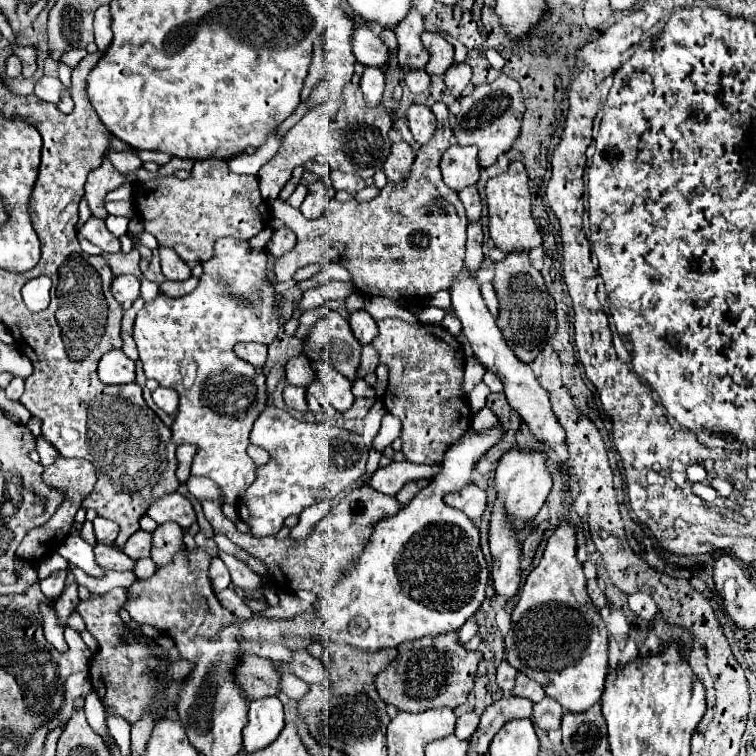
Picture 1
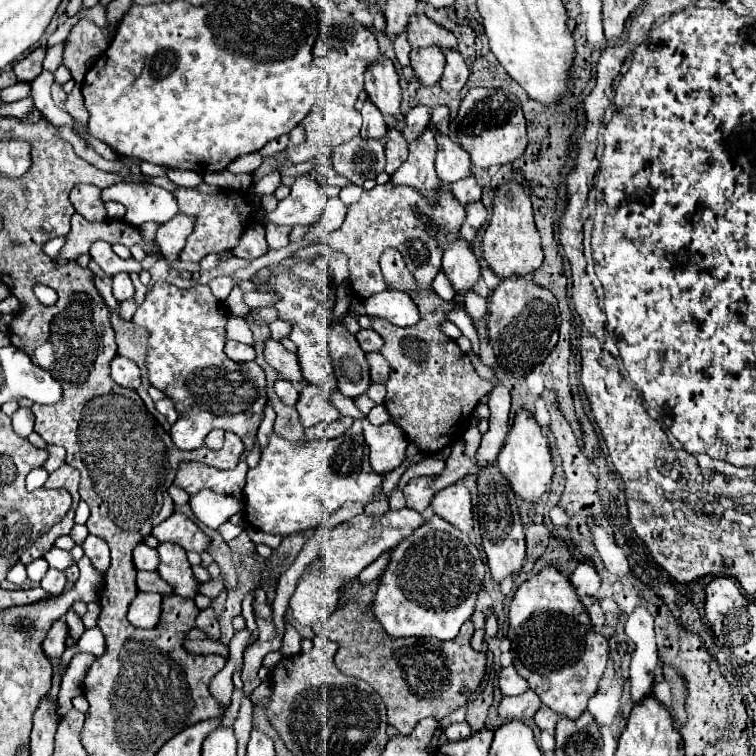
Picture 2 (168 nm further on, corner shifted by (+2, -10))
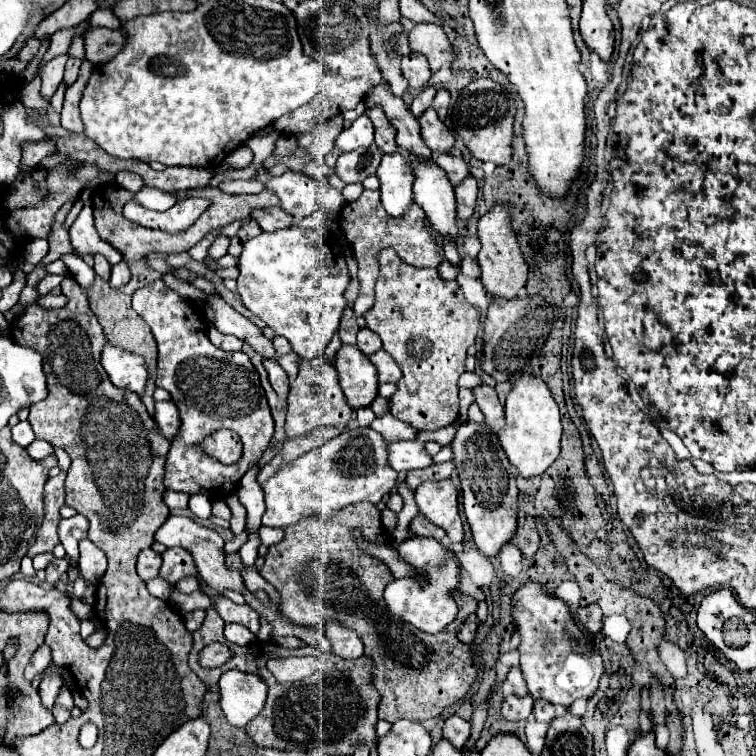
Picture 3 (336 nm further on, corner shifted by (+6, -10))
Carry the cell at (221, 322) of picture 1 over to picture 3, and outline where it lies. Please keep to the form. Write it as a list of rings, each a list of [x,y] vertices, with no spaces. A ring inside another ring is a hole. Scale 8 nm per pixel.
[[[155,280],[155,282],[147,284],[145,288],[137,290],[133,294],[133,310],[149,324],[149,328],[157,340],[157,346],[159,346],[155,384],[159,388],[165,388],[171,394],[173,402],[179,408],[179,414],[181,414],[181,428],[179,428],[177,436],[173,438],[173,446],[169,450],[167,464],[165,464],[165,488],[175,490],[175,492],[185,492],[185,494],[197,494],[197,492],[205,490],[207,496],[213,500],[229,496],[231,492],[237,490],[243,474],[261,458],[261,454],[265,452],[265,448],[269,446],[271,436],[273,436],[273,416],[267,406],[267,398],[263,396],[263,388],[261,388],[257,370],[253,368],[247,354],[225,352],[225,350],[213,346],[211,340],[207,338],[207,322],[203,318],[201,308],[197,308],[187,298],[181,298],[177,292],[167,288],[167,284],[163,280]],[[219,428],[229,428],[229,430],[237,432],[243,442],[243,456],[239,462],[235,462],[231,466],[223,466],[217,460],[207,458],[203,452],[199,452],[195,448],[207,434],[211,434]]]

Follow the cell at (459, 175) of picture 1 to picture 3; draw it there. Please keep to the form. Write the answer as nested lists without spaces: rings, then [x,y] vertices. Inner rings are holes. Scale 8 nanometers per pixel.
[[[433,108],[423,112],[423,116],[419,116],[419,124],[421,124],[421,136],[433,152],[443,152],[443,154],[451,152],[455,138],[445,128],[445,124],[439,120],[439,116]]]

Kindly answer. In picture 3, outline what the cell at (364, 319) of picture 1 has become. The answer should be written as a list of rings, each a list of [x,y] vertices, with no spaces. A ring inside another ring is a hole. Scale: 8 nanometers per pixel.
[[[361,328],[357,332],[357,346],[359,346],[359,350],[363,354],[369,356],[369,354],[373,354],[373,352],[377,352],[381,348],[381,338],[375,332],[371,332],[369,328]]]

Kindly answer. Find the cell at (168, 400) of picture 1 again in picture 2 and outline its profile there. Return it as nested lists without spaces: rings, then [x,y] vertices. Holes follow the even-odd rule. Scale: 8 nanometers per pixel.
[[[169,398],[159,400],[159,402],[155,404],[155,408],[169,420],[169,424],[173,424],[173,422],[179,418],[179,414],[177,414],[177,410],[175,410],[175,406],[173,406],[173,402],[171,402]]]

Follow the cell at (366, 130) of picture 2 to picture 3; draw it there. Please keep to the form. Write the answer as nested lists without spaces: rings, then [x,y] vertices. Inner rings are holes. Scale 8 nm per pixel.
[[[363,114],[349,128],[345,128],[339,134],[335,148],[341,152],[351,152],[351,150],[357,150],[361,146],[369,146],[371,142],[373,142],[373,124],[371,124],[369,116]]]

